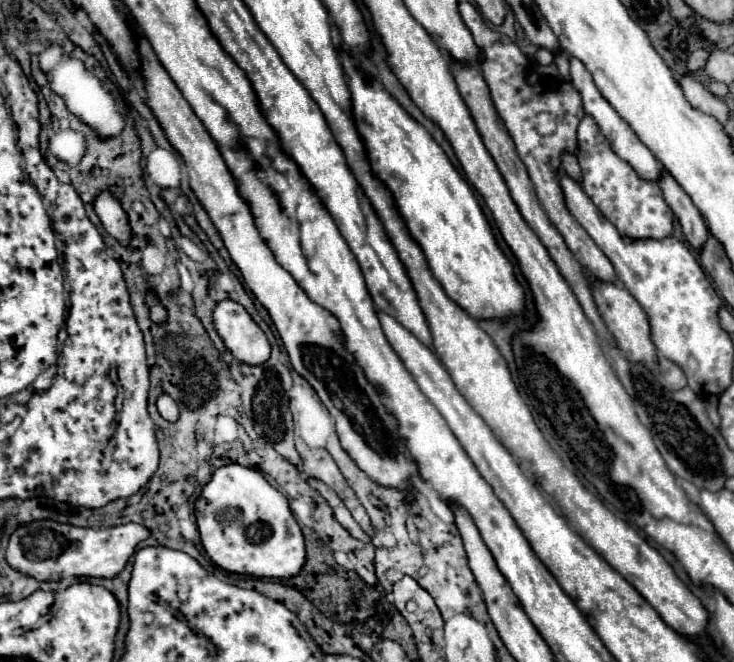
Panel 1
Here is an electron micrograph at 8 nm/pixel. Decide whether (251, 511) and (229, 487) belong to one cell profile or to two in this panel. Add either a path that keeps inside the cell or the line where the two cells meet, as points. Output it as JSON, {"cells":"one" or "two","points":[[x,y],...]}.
{"cells":"one","points":[[242,499]]}

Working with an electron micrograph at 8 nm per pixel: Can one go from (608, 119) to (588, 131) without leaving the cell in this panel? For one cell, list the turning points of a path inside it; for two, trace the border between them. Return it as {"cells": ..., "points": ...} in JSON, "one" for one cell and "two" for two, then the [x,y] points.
{"cells":"two","points":[[585,115],[592,116],[600,127],[600,132],[610,142],[612,150],[622,160],[628,162],[640,178],[657,183]]}

